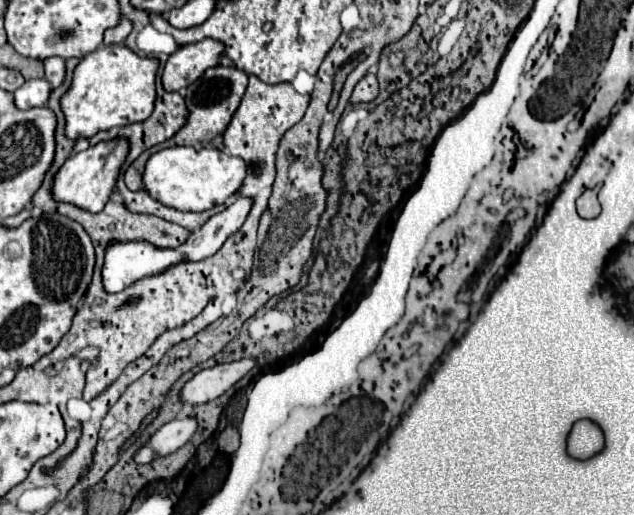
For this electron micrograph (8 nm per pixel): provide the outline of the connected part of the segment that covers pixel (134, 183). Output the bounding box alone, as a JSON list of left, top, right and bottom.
[125,163,143,191]

